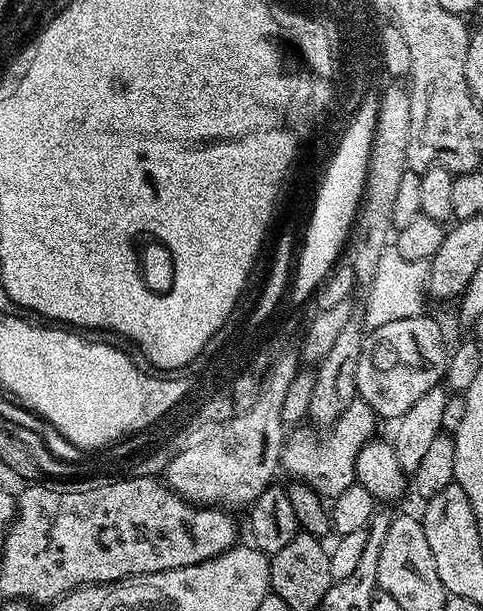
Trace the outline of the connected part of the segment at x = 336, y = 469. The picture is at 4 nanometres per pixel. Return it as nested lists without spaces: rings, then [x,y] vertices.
[[[354,401],[333,426],[327,427],[325,438],[319,438],[311,429],[300,430],[289,437],[280,453],[283,473],[293,474],[293,479],[307,485],[308,489],[320,495],[321,499],[337,498],[346,488],[356,482],[356,458],[368,442],[373,441],[378,415],[365,402]]]

